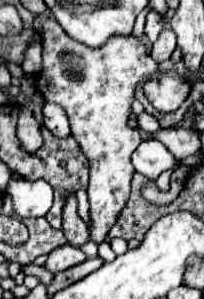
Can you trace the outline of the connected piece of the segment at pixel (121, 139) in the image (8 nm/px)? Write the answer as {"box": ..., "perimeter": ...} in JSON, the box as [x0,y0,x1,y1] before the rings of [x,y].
{"box":[35,18,159,242],"perimeter":[[[49,18],[43,24],[43,70],[35,74],[37,90],[47,102],[59,104],[71,122],[71,134],[77,138],[83,154],[89,160],[89,204],[91,204],[91,240],[103,242],[109,228],[115,224],[131,190],[133,164],[131,154],[139,146],[137,128],[127,126],[135,88],[145,78],[157,74],[159,64],[147,54],[143,42],[135,36],[113,36],[105,46],[91,48],[69,38],[63,28]]]}

